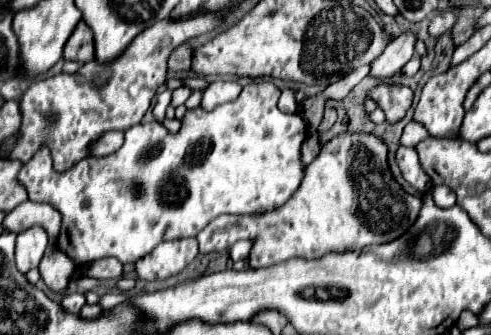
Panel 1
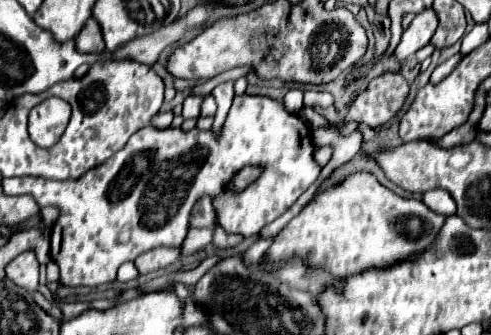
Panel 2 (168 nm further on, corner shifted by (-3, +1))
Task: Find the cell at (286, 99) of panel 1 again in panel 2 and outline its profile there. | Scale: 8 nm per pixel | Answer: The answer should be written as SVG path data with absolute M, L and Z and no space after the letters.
M301 89L287 91L287 95L283 99L283 105L285 105L287 111L293 111L295 115L299 115L301 109L303 109L303 91Z

